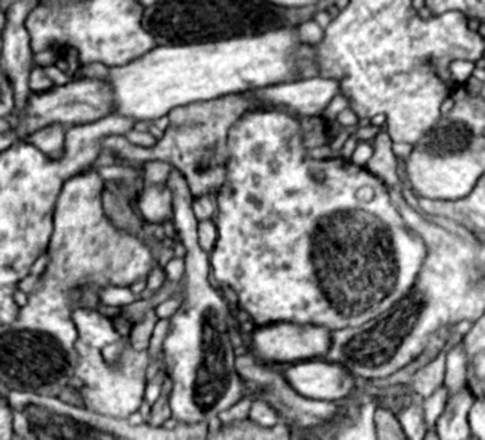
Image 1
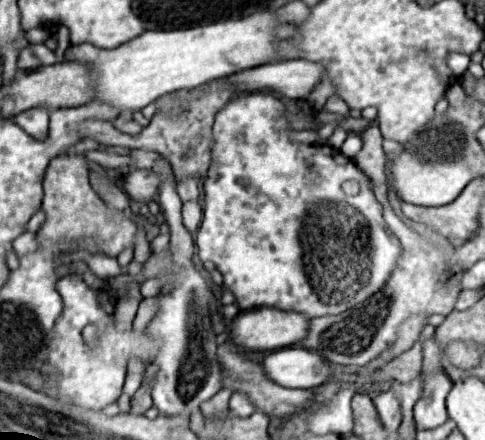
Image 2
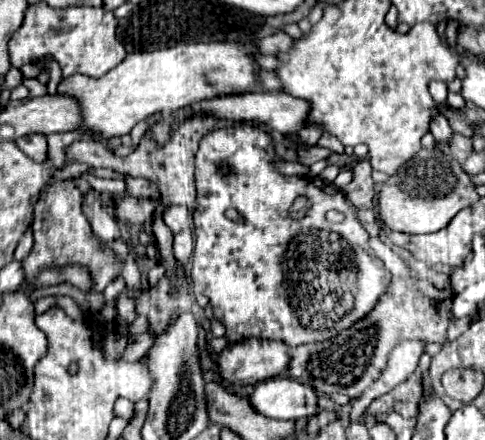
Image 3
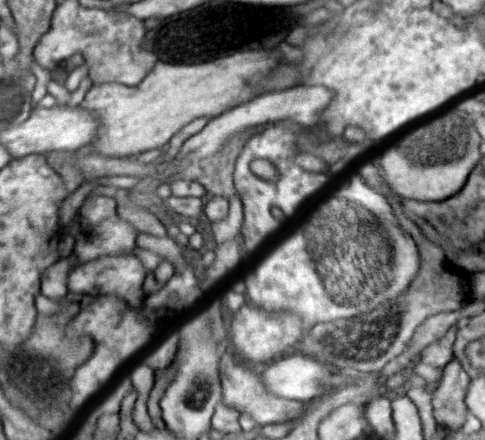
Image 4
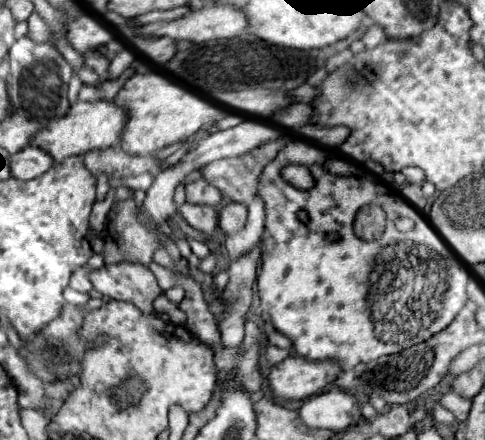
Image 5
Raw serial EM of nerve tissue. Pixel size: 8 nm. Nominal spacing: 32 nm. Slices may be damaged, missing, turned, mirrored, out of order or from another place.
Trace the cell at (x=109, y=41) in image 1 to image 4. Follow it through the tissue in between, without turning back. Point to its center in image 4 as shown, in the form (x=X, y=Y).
(x=112, y=43)

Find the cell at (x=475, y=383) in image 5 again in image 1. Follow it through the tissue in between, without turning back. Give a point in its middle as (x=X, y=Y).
(x=428, y=380)

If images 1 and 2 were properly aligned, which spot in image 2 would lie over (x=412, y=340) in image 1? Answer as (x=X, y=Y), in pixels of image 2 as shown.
(x=386, y=330)

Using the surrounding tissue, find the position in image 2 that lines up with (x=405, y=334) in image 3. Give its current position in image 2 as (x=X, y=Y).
(x=413, y=307)

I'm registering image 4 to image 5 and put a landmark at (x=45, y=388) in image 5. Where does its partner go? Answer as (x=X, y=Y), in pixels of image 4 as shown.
(x=29, y=417)

